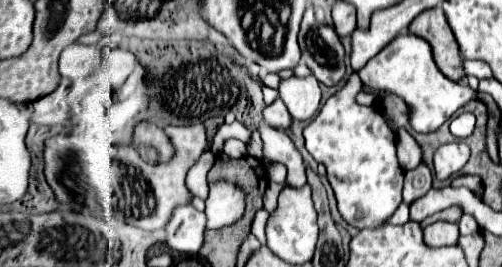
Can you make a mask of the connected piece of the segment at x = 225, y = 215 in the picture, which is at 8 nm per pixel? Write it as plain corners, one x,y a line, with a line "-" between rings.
217,181
209,183
209,195
205,199
207,229
221,229
233,225
243,217
245,193
234,183

